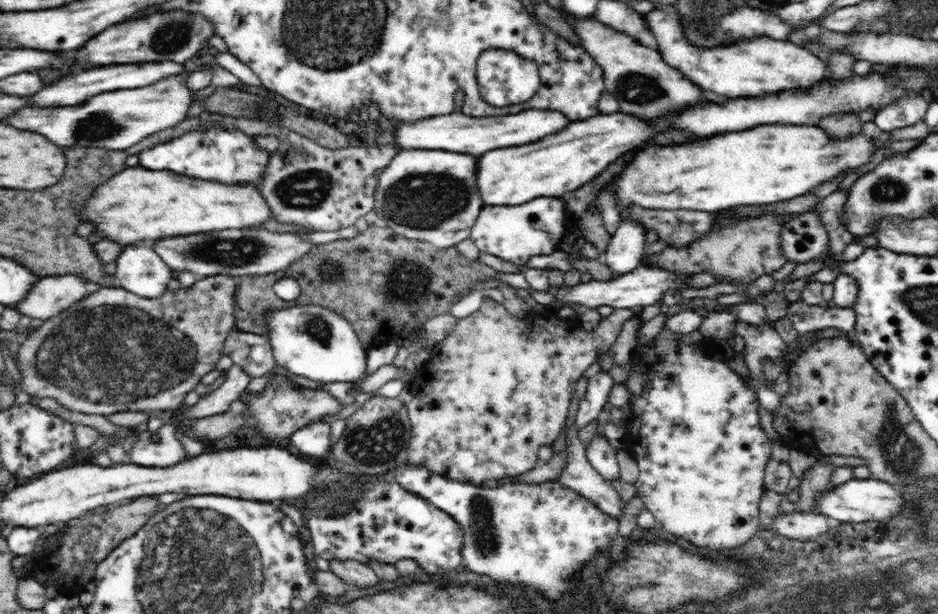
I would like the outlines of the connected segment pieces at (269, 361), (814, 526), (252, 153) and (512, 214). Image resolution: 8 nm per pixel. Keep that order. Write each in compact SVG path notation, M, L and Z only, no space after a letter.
M237 327L228 336L224 354L240 365L249 378L260 378L276 366L268 336L244 332Z
M796 510L788 514L777 514L772 528L792 540L808 542L808 540L816 540L818 536L828 532L833 523L831 518L826 515Z
M202 128L186 132L184 136L168 140L166 144L142 150L138 156L142 168L164 168L190 178L221 184L254 184L269 164L268 152L262 152L248 134L228 128Z
M540 196L526 204L504 207L482 207L472 225L470 238L486 254L498 256L516 268L526 266L530 256L548 256L559 249L566 234L578 230L578 225L570 224L564 210L564 202L552 196Z

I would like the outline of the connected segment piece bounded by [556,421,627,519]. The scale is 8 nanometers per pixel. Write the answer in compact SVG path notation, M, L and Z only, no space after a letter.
M574 421L565 439L567 462L556 480L580 492L580 495L595 503L602 512L618 519L624 514L627 501L622 500L616 489L610 485L610 481L590 464L585 446L580 442L578 435L578 427Z

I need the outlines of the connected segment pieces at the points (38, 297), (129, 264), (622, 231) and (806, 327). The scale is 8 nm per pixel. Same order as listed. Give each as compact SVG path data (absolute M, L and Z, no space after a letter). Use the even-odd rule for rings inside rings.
M74 274L42 278L34 284L34 288L26 294L24 300L14 305L14 308L22 316L46 320L86 298L95 289L94 284L88 284L82 276Z
M147 243L125 245L115 263L120 287L139 297L159 297L174 277L165 260Z
M621 218L603 252L602 260L614 274L628 274L641 265L643 248L647 244L646 230L639 222Z
M792 302L787 306L787 316L799 334L808 334L822 328L852 332L856 322L853 306L842 308L831 306L830 303L809 305L806 302Z

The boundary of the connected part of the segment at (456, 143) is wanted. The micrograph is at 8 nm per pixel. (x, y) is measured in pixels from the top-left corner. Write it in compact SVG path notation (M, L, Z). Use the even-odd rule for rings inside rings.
M530 109L523 110L518 114L480 119L466 116L466 120L464 120L464 114L456 116L452 112L452 115L434 116L432 119L416 120L416 123L410 124L410 127L407 124L406 127L403 124L384 126L383 139L397 144L401 150L442 150L480 156L480 152L531 144L546 139L552 134L562 133L562 130L565 130L565 127L570 122L570 118L564 116L564 113L550 109Z

